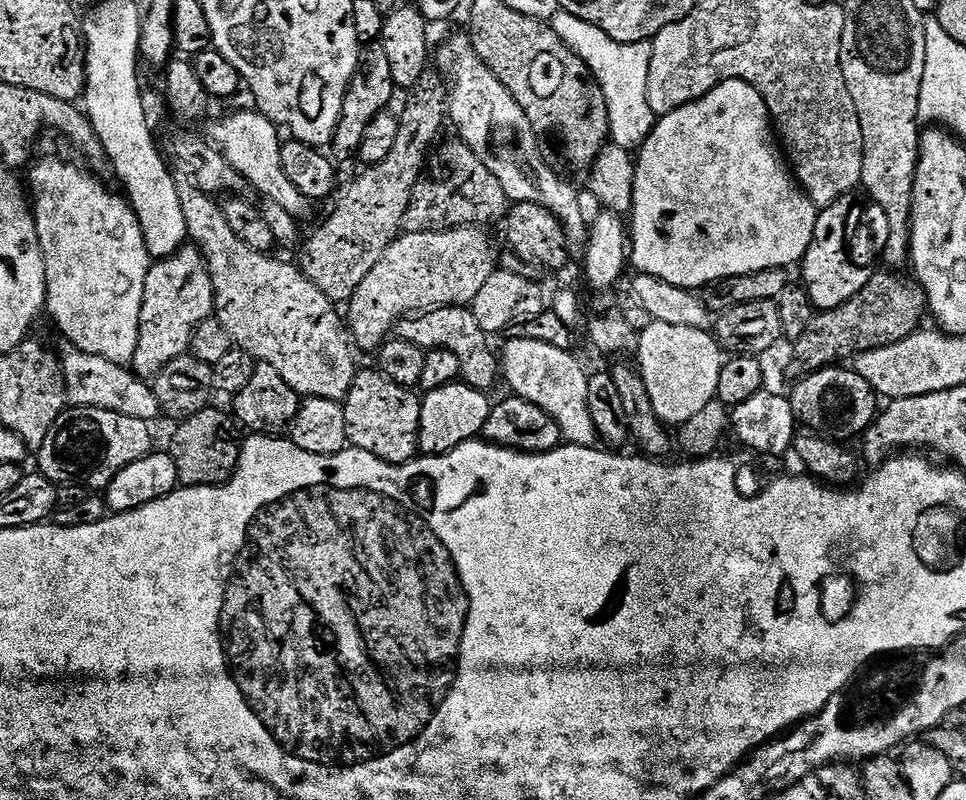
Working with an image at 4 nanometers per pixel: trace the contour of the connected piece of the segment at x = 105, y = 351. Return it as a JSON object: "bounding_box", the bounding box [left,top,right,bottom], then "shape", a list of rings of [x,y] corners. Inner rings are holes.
{"bounding_box":[26,160,150,365],"shape":[[[40,160],[27,169],[26,188],[30,193],[38,242],[45,256],[46,312],[52,315],[62,335],[73,348],[86,354],[98,354],[115,364],[131,365],[138,350],[138,326],[146,274],[150,267],[148,247],[142,226],[123,195],[115,196],[96,176],[84,168],[63,164],[60,160]]]}

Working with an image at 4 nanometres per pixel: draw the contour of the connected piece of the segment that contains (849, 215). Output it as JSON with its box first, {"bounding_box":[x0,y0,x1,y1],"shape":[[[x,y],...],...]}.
{"bounding_box":[802,190,874,312],"shape":[[[857,190],[819,209],[814,238],[810,238],[810,246],[802,261],[802,283],[814,309],[821,312],[834,310],[842,306],[842,302],[850,302],[850,298],[854,298],[854,294],[858,294],[858,290],[870,282],[874,271],[871,258],[864,252],[852,253],[852,248],[864,248],[872,240],[872,228],[864,221],[868,208],[870,201],[867,195]]]}

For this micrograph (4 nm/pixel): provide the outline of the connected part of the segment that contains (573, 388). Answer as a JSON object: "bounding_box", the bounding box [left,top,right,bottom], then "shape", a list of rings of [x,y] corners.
{"bounding_box":[501,339,599,448],"shape":[[[514,339],[507,341],[504,350],[501,349],[501,369],[505,383],[509,384],[509,391],[516,396],[526,398],[536,406],[542,407],[558,422],[561,439],[568,444],[576,444],[583,448],[595,447],[599,441],[594,420],[590,415],[589,403],[587,401],[587,387],[589,386],[589,373],[585,371],[581,362],[570,350],[560,350],[556,346],[547,345],[534,339]]]}

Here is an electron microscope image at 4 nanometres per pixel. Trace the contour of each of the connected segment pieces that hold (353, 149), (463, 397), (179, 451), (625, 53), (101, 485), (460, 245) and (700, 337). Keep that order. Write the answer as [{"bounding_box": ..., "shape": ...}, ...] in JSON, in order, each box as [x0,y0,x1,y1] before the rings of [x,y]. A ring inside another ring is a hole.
[{"bounding_box":[330,42,396,160],"shape":[[[378,42],[363,45],[360,49],[358,66],[350,78],[346,98],[343,99],[342,114],[335,128],[330,145],[331,155],[337,160],[352,159],[359,153],[366,127],[378,113],[387,109],[389,100],[396,90],[396,83],[390,74],[390,61],[386,58],[386,50]]]},{"bounding_box":[420,382,493,456],"shape":[[[457,382],[442,386],[442,390],[423,393],[420,401],[420,447],[426,456],[445,456],[459,444],[466,444],[481,435],[486,426],[493,401],[466,383]]]},{"bounding_box":[170,407,241,488],"shape":[[[216,407],[198,410],[198,414],[175,425],[176,433],[172,436],[170,454],[174,458],[174,466],[178,466],[178,478],[183,487],[207,488],[227,484],[240,465],[241,429],[229,413],[227,416]]]},{"bounding_box":[550,10,654,153],"shape":[[[563,10],[557,12],[550,23],[558,38],[562,38],[570,51],[586,62],[592,77],[599,82],[608,107],[611,143],[635,153],[648,141],[654,123],[650,102],[646,102],[646,74],[650,74],[651,43],[619,44],[590,22],[582,22],[582,18],[574,18],[574,14]]]},{"bounding_box":[38,406,154,490],"shape":[[[75,406],[65,410],[53,428],[46,435],[45,442],[38,449],[40,455],[39,475],[45,476],[57,486],[63,484],[81,484],[84,490],[104,490],[118,474],[118,470],[126,470],[130,462],[138,462],[138,458],[149,456],[154,451],[152,444],[153,425],[142,418],[126,418],[126,414],[114,414],[101,408],[78,408]]]},{"bounding_box":[346,226,486,353],"shape":[[[469,226],[448,228],[445,232],[404,232],[397,236],[386,254],[382,254],[378,266],[351,289],[348,316],[346,312],[351,343],[359,351],[361,348],[375,353],[406,316],[431,308],[471,306],[486,275],[484,232],[483,227]]]},{"bounding_box":[638,322,725,426],"shape":[[[653,322],[648,329],[640,333],[640,350],[638,353],[638,367],[641,378],[646,382],[646,390],[650,394],[650,402],[654,402],[654,414],[658,414],[658,418],[663,424],[669,426],[679,426],[694,418],[694,414],[699,414],[705,409],[706,404],[716,400],[716,391],[718,390],[718,374],[722,370],[725,357],[722,353],[721,345],[718,343],[712,332],[703,332],[702,330],[694,330],[690,326],[670,326],[666,322]]]}]

